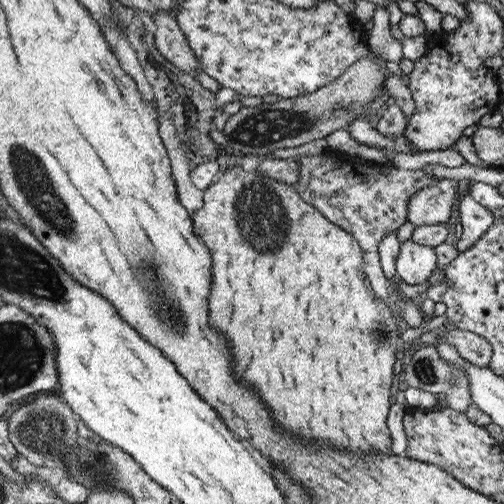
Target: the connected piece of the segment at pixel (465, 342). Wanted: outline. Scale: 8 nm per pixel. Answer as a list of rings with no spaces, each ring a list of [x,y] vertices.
[[[450,328],[450,331],[436,332],[437,340],[452,344],[458,354],[468,362],[481,367],[490,366],[492,344],[477,334],[462,329]]]

